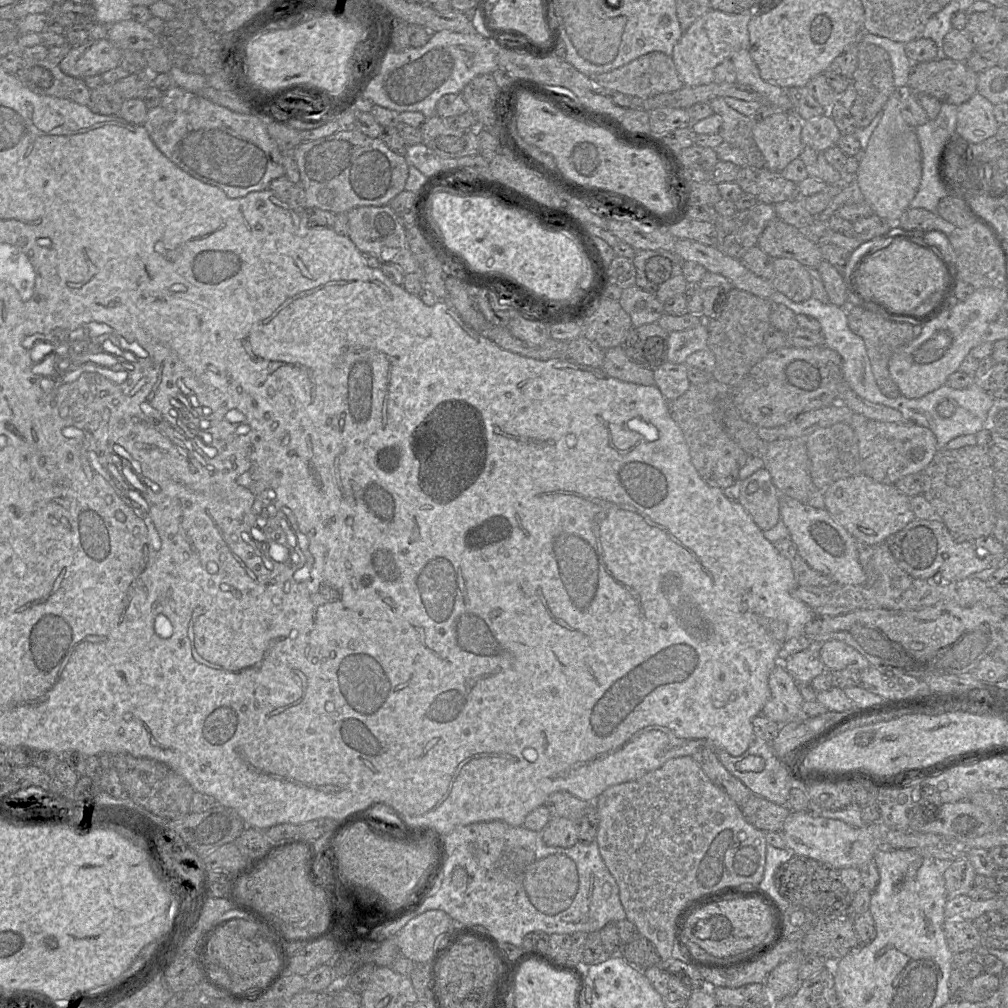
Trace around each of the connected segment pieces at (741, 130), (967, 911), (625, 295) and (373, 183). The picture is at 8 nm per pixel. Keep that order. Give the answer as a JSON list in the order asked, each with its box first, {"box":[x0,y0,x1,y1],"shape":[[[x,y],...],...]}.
[{"box":[709,98,765,168],"shape":[[[715,98],[709,103],[714,114],[718,114],[722,119],[718,134],[724,141],[744,153],[745,166],[765,168],[764,157],[753,137],[754,117],[743,115],[734,110],[725,102],[724,98]]]},{"box":[944,894,1003,920],"shape":[[[967,894],[956,896],[946,902],[944,915],[946,920],[975,920],[988,911],[999,911],[1003,905],[1003,896],[988,900],[975,900]]]},{"box":[619,285,665,327],"shape":[[[636,285],[623,289],[619,303],[630,316],[634,327],[657,322],[665,313],[664,304],[662,302],[651,293],[644,291]]]},{"box":[293,130,409,214],"shape":[[[339,130],[329,136],[302,142],[293,150],[300,180],[296,204],[304,209],[318,208],[334,214],[347,213],[353,208],[362,206],[385,206],[405,190],[408,178],[409,163],[405,155],[392,151],[381,138],[371,138],[358,130]]]}]

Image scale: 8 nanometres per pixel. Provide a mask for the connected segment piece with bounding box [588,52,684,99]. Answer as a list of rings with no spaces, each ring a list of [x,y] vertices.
[[[661,52],[648,53],[620,68],[588,77],[603,88],[640,99],[648,99],[658,94],[674,92],[684,86],[671,56]]]

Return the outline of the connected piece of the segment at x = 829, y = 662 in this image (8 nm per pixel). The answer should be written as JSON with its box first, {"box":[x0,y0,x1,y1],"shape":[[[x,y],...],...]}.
{"box":[819,640,870,672],"shape":[[[828,640],[819,645],[820,658],[826,671],[850,670],[860,672],[870,666],[857,650],[839,640]]]}

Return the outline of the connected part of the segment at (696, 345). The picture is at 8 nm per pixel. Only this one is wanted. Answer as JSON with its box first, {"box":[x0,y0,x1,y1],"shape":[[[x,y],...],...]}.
{"box":[666,323,707,364],"shape":[[[707,323],[683,331],[673,331],[668,337],[668,351],[666,361],[673,364],[685,363],[692,353],[704,350],[707,347]]]}

